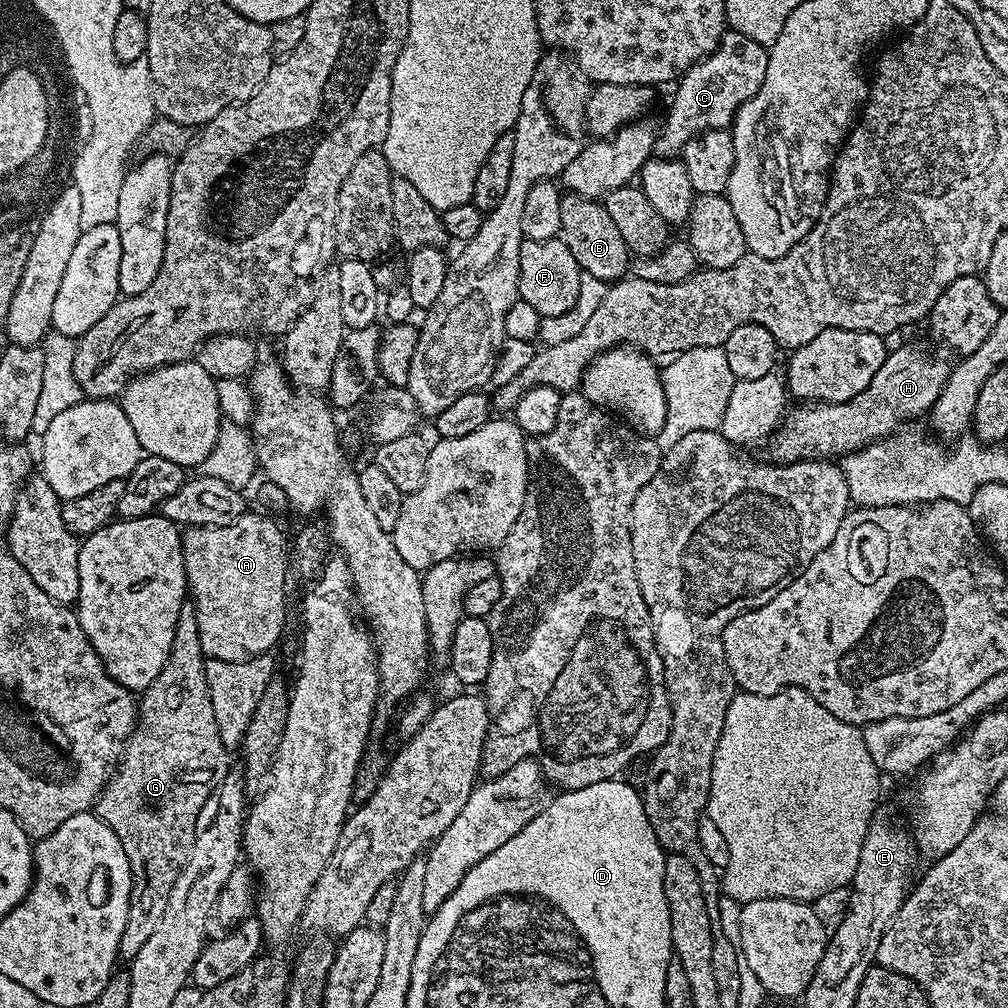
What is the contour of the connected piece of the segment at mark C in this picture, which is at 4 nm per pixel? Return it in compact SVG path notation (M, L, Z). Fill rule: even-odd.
M731 30L725 31L720 45L684 73L675 85L676 93L672 96L668 117L664 120L664 126L658 130L655 155L660 158L679 157L686 144L698 134L719 128L727 129L736 119L736 111L750 98L754 98L754 94L758 94L758 90L762 86L762 78L766 78L768 53L769 49L765 45L754 42L752 38L746 38L746 34L738 34Z

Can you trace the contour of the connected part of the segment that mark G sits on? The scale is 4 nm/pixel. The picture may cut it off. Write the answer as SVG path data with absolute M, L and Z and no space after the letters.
M186 602L178 614L178 626L174 626L174 646L170 646L166 666L162 666L158 678L154 678L139 697L136 726L124 743L118 767L94 805L96 815L110 826L110 830L114 830L114 834L118 834L118 842L122 842L122 850L126 850L132 871L130 912L126 914L126 930L122 930L120 943L119 959L124 962L131 962L138 950L146 946L146 938L158 930L170 890L190 854L190 846L194 846L198 814L211 792L215 792L216 785L230 771L230 750L218 734L218 722L214 722L214 706L206 686L205 659L202 642L198 638L196 607Z

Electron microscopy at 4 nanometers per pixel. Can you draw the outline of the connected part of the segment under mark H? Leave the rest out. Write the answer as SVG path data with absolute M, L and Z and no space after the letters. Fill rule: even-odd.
M901 346L889 351L887 358L878 369L878 374L870 378L870 386L862 390L854 398L846 402L834 402L833 404L809 403L807 406L796 406L796 408L785 415L781 425L771 437L771 458L777 465L799 464L801 462L816 462L821 458L843 458L850 452L857 452L859 448L865 448L867 444L874 444L877 440L891 437L893 433L903 426L907 420L915 416L927 413L936 405L936 399L942 394L942 390L948 381L950 364L944 360L932 360L928 352L920 348L907 348Z

